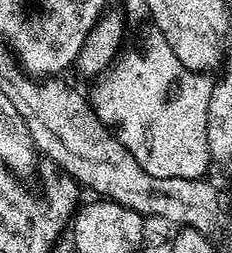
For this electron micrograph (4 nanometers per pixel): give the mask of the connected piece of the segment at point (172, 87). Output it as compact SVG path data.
M152 27L149 30L133 49L125 48L96 81L97 85L90 92L90 104L101 123L115 133L118 140L128 148L130 155L134 155L142 171L148 172L151 177L188 180L203 178L206 174L204 172L208 167L210 169L206 135L206 115L212 94L209 78L187 69L178 55L174 55L170 43L159 29Z

